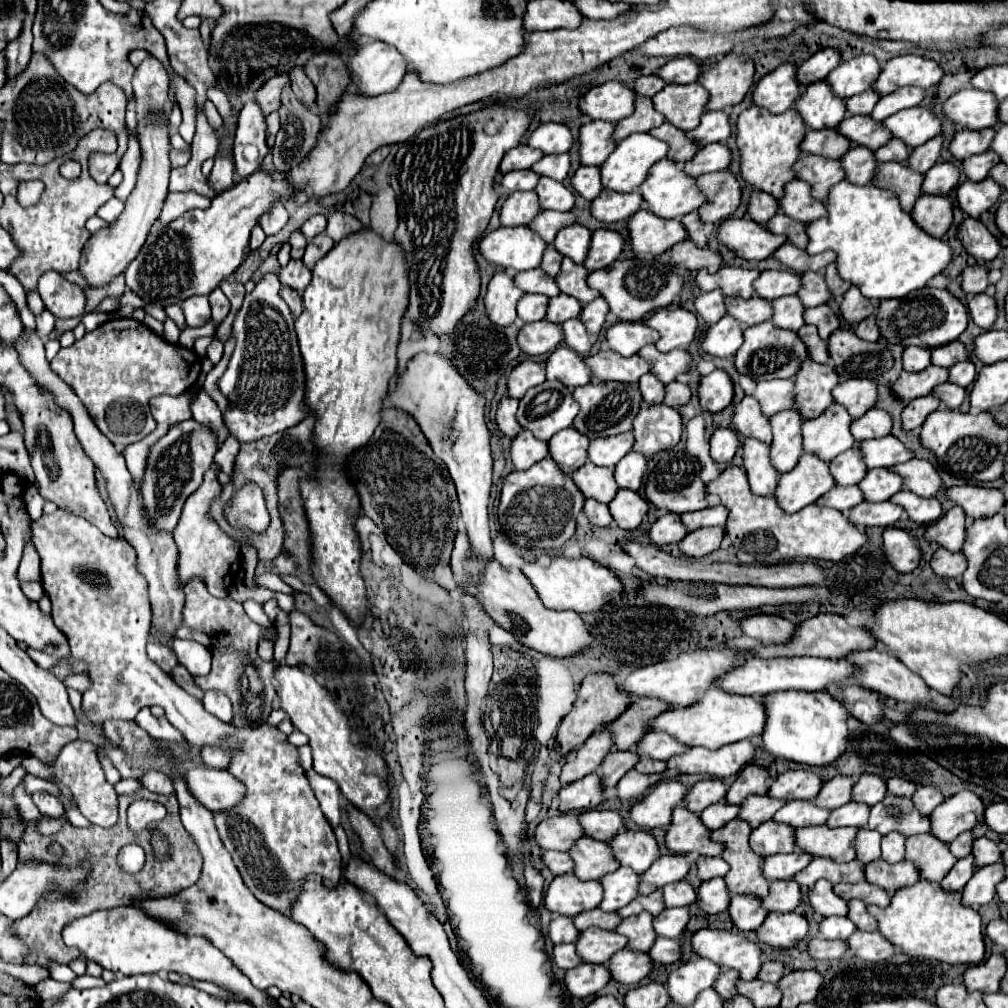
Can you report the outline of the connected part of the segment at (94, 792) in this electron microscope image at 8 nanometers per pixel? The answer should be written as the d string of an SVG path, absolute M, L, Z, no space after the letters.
M71 741L67 743L59 757L55 759L53 765L47 765L47 763L41 763L37 757L33 755L27 755L23 757L21 761L21 767L29 773L29 775L35 775L39 779L59 779L63 781L71 791L73 791L73 797L77 799L79 803L79 811L93 823L93 825L101 825L101 827L113 827L117 823L117 793L113 789L113 785L109 785L105 781L105 775L101 771L101 765L97 761L97 751L91 743L87 741Z

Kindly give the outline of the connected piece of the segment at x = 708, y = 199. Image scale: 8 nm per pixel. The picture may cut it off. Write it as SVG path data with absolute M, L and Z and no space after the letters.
M719 171L719 173L709 173L709 175L701 175L695 179L697 189L705 195L705 203L697 209L699 219L703 223L717 223L719 219L727 219L727 215L731 215L739 203L741 203L741 187L737 183L737 179L729 173L729 171Z

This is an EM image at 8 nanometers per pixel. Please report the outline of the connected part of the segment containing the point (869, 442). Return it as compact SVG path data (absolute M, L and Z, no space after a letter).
M885 435L881 439L865 439L857 443L863 463L867 469L875 467L895 467L897 463L913 459L913 453L893 435Z

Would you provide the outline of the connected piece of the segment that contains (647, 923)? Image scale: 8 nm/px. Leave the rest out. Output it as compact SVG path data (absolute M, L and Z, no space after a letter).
M639 913L633 917L623 919L617 927L615 933L627 937L627 949L631 951L649 951L649 945L653 945L653 917L649 913Z

